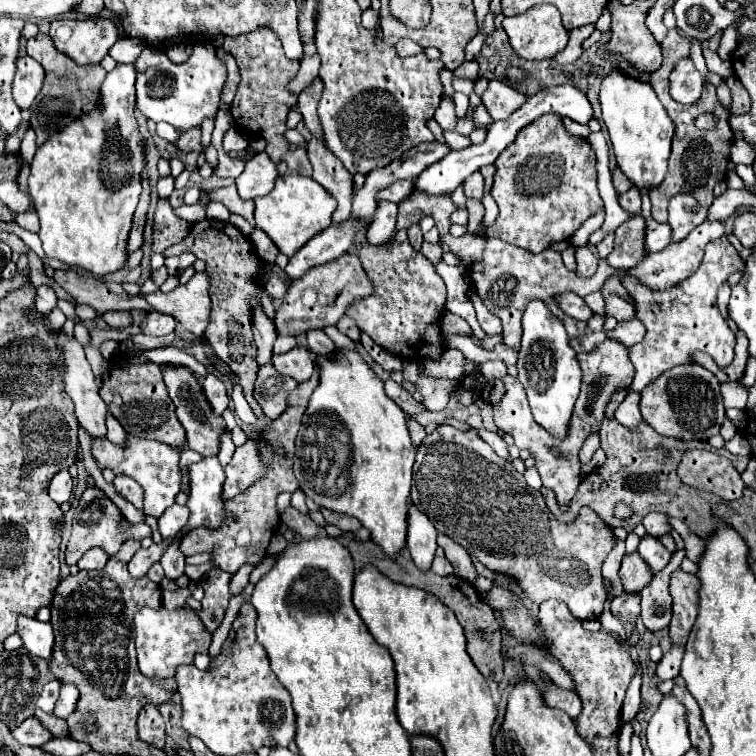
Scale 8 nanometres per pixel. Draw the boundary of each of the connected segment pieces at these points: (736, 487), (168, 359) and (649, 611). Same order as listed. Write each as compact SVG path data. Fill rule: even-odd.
M687 450L677 468L679 478L703 492L721 496L723 500L737 500L743 496L743 480L731 460L707 452Z
M179 346L157 348L157 350L149 350L149 352L135 352L133 356L147 356L155 364L183 364L183 366L189 366L201 378L205 378L209 374L209 368L205 364L197 362L189 352L185 352Z
M685 550L673 552L669 564L651 578L651 582L641 590L641 620L647 630L657 632L669 626L671 622L671 594L669 578L671 570L679 568L685 558Z

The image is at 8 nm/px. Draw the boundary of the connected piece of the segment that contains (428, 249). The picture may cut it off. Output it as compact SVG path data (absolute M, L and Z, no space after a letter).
M423 242L423 252L421 252L427 260L431 260L433 264L435 262L439 262L441 260L441 246L433 246L433 244L429 244L429 242Z

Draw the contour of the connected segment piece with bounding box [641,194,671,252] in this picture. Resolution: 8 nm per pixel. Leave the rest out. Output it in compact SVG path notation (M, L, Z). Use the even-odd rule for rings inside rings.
M647 194L643 196L643 212L641 214L647 222L647 250L649 252L659 252L665 246L669 246L671 244L671 226L661 224L661 222L651 218L651 202L649 202Z

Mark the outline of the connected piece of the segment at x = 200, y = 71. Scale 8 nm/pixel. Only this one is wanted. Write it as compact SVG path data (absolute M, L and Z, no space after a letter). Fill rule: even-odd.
M197 44L189 62L173 64L163 50L143 48L135 60L137 72L137 108L153 122L167 122L181 132L199 126L205 116L215 118L219 108L221 88L227 78L225 64L215 56L215 46Z

